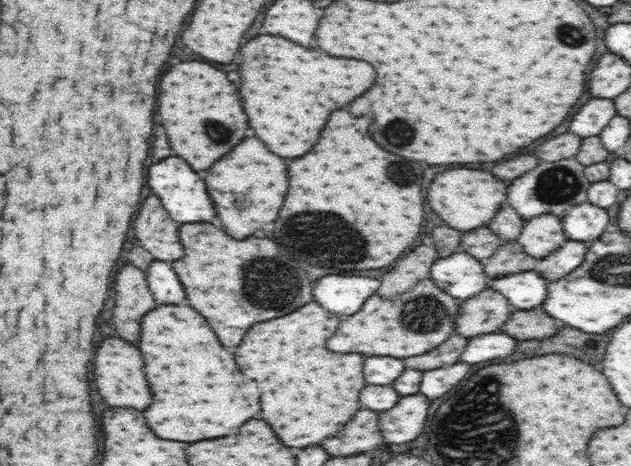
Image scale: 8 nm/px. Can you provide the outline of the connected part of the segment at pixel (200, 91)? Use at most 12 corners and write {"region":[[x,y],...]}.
{"region":[[198,61],[158,83],[174,153],[210,169],[250,131],[234,83]]}

